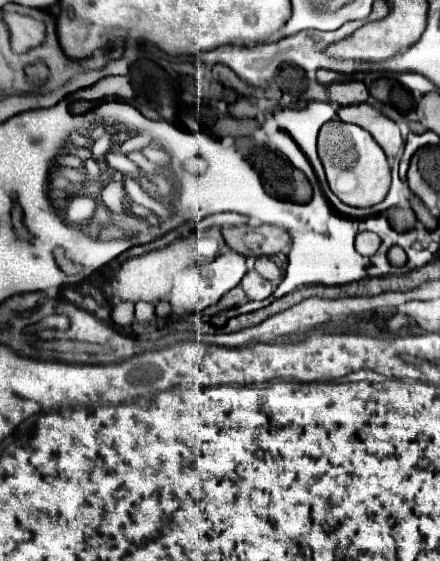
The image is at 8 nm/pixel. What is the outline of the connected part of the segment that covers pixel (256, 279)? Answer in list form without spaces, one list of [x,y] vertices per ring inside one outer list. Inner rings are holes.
[[[255,271],[245,273],[245,277],[241,281],[241,287],[243,287],[245,295],[251,301],[263,301],[273,293],[273,285],[267,279],[263,279],[259,273],[255,273]]]

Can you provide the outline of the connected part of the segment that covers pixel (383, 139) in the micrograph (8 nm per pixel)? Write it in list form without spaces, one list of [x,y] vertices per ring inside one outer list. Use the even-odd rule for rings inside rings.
[[[367,103],[343,105],[343,107],[339,107],[337,115],[341,121],[359,125],[365,131],[369,131],[373,135],[373,139],[381,145],[381,149],[385,151],[387,157],[395,157],[401,151],[403,139],[401,139],[397,123],[391,121],[389,117],[385,117],[375,107],[371,107]]]

